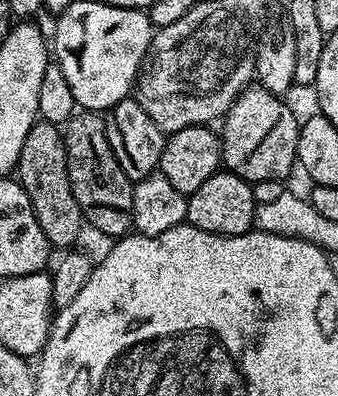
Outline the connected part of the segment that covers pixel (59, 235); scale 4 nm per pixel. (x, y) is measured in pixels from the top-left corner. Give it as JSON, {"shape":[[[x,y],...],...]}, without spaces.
{"shape":[[[37,120],[30,128],[26,136],[26,144],[22,144],[18,181],[26,192],[26,196],[30,196],[34,216],[46,236],[49,247],[75,247],[76,241],[80,238],[80,229],[85,229],[86,223],[84,213],[78,208],[78,200],[74,200],[74,188],[70,184],[64,135],[57,123]]]}

